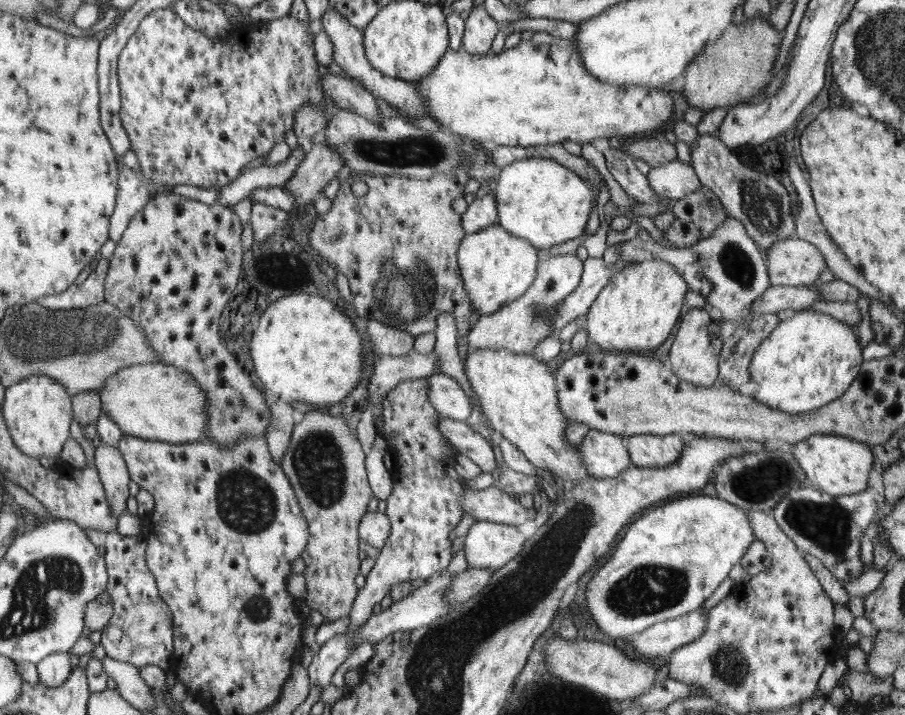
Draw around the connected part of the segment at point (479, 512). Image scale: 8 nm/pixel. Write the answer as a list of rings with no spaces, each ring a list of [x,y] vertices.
[[[494,484],[482,491],[470,491],[465,487],[463,509],[480,521],[507,525],[519,525],[536,520],[536,510],[522,506],[518,496],[509,495]]]

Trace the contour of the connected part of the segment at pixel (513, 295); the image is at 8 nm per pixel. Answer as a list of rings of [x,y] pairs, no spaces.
[[[498,223],[474,234],[466,234],[459,246],[458,257],[472,308],[477,308],[482,315],[489,315],[523,297],[538,276],[536,249],[528,239],[510,234]]]

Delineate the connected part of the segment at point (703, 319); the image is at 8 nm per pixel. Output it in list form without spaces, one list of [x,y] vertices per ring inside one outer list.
[[[692,307],[682,316],[677,337],[670,349],[668,363],[676,376],[701,387],[709,387],[718,383],[719,356],[723,347],[721,325],[722,323],[713,320],[708,311],[702,307]]]

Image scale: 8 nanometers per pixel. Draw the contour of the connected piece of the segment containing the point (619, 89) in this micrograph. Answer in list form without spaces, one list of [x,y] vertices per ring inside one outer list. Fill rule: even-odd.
[[[574,38],[540,46],[534,41],[524,40],[498,55],[471,55],[466,50],[447,50],[433,72],[414,84],[419,86],[419,93],[423,96],[425,114],[438,120],[440,128],[448,127],[474,144],[491,147],[537,147],[568,140],[584,145],[597,138],[644,137],[658,132],[674,116],[674,101],[669,91],[658,87],[611,85],[590,74]]]

